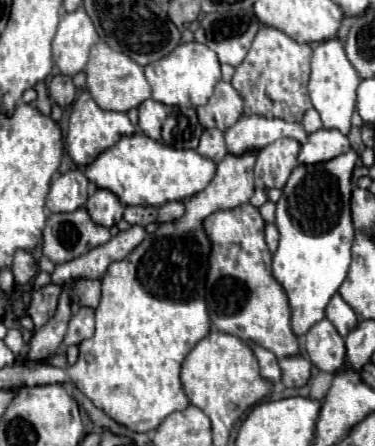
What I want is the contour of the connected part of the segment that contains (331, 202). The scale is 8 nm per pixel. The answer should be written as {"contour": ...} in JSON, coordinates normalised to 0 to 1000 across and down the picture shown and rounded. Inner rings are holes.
{"contour":[[[931,334],[925,343],[829,374],[797,370],[765,415],[755,419],[755,437],[739,455],[739,513],[744,513],[744,554],[728,572],[728,621],[749,635],[765,657],[776,688],[776,738],[792,756],[808,756],[840,724],[867,711],[867,688],[877,670],[899,657],[909,635],[920,630],[936,594],[936,549],[947,531],[947,513],[936,500],[931,446],[936,446],[936,383],[947,374],[952,343]]]}

